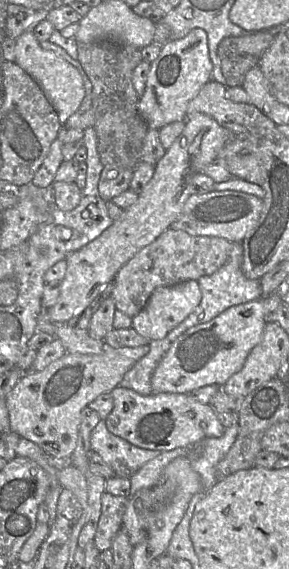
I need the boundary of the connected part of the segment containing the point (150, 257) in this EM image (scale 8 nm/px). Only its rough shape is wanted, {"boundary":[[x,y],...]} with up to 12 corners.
{"boundary":[[168,228],[116,274],[134,318],[156,288],[213,274],[233,244]]}

